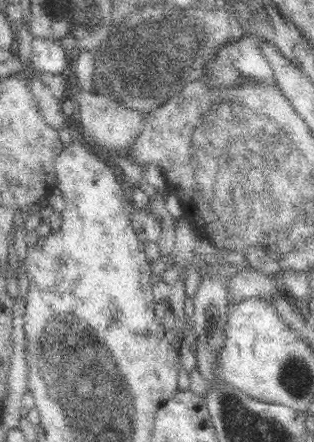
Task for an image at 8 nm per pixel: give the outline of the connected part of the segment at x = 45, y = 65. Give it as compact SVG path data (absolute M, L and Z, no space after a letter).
M34 38L32 60L35 72L44 75L63 74L68 66L66 50L60 41L51 38Z

